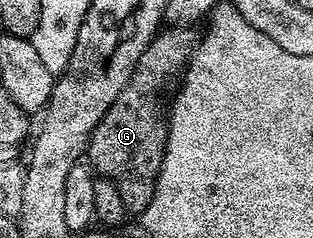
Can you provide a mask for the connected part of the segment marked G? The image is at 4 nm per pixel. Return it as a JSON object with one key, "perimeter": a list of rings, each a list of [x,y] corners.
{"perimeter":[[[168,26],[153,36],[140,56],[128,85],[114,98],[108,113],[98,122],[88,140],[86,160],[97,177],[104,177],[117,187],[129,213],[142,214],[154,198],[154,186],[168,141],[166,100],[160,97],[164,84],[179,77],[192,59],[198,43],[197,29],[192,26]]]}

